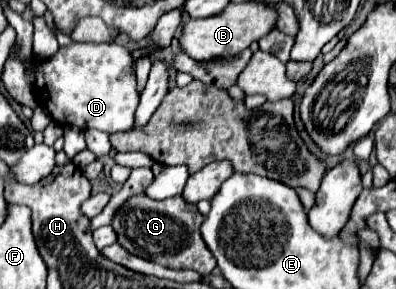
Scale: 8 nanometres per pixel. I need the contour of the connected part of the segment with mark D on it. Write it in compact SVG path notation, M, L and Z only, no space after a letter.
M116 42L62 46L50 60L34 64L36 94L60 124L78 124L78 128L96 128L102 132L120 132L134 126L140 92L132 66L132 52Z

